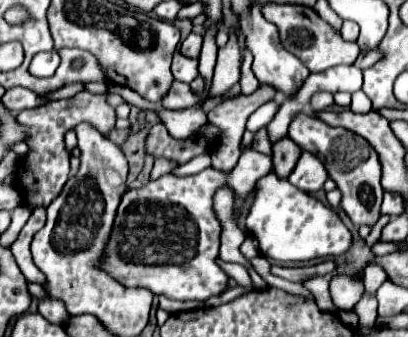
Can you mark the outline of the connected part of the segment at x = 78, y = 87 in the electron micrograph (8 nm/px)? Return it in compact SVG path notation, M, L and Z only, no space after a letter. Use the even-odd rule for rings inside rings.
M75 82L75 84L67 84L67 86L63 86L61 90L57 90L57 92L49 94L49 98L51 98L51 100L61 100L61 98L71 98L71 96L75 96L75 94L77 94L77 92L81 92L81 90L85 90L85 86L83 86L81 82Z

